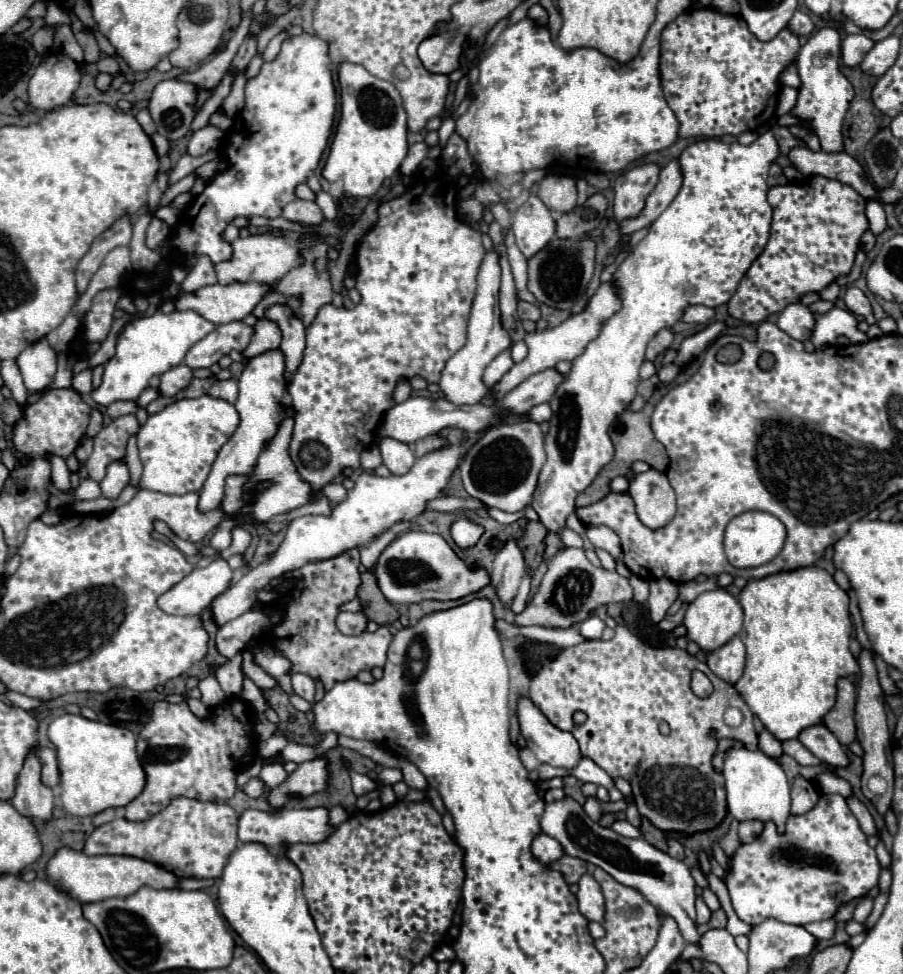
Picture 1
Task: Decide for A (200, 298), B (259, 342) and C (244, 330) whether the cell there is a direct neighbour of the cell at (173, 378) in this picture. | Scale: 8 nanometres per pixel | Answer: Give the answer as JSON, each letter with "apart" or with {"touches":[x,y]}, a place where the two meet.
{"A":"apart","B":"apart","C":{"touches":[187,366]}}

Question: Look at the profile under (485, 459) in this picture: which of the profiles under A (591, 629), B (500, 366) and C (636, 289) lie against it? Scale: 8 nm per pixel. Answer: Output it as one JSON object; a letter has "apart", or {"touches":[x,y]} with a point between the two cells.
{"A":"apart","B":"apart","C":{"touches":[540,469]}}

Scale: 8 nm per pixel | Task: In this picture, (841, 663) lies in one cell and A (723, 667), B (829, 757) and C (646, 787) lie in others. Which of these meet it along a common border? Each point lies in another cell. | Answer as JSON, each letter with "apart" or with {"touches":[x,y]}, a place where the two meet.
{"A":{"touches":[745,662]},"B":{"touches":[809,727]},"C":{"touches":[743,700]}}

